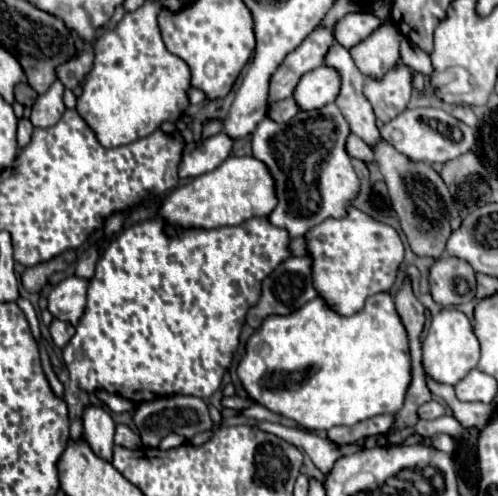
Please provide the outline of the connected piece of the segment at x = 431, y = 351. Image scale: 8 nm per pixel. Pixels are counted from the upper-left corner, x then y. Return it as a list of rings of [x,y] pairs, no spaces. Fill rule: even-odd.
[[[440,310],[430,324],[430,330],[422,344],[422,364],[428,378],[454,386],[460,382],[472,368],[476,368],[480,358],[480,344],[472,332],[470,320],[458,310]]]

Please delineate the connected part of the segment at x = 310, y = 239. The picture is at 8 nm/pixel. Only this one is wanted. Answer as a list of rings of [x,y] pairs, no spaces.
[[[348,206],[344,218],[328,218],[316,228],[310,228],[306,234],[306,250],[312,258],[312,286],[340,316],[360,312],[368,296],[388,292],[404,258],[404,246],[396,230],[376,222],[354,206]]]

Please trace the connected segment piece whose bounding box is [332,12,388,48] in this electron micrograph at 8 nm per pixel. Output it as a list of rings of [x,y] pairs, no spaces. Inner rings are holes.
[[[354,12],[346,14],[332,26],[332,34],[336,36],[336,42],[340,42],[344,48],[352,48],[354,44],[362,42],[372,30],[376,30],[380,24],[388,22],[388,18],[376,18],[374,14]]]

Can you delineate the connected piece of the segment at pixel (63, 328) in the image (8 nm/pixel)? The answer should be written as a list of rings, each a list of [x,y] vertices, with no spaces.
[[[52,322],[50,324],[50,334],[52,334],[54,344],[58,348],[64,348],[68,344],[68,340],[72,338],[72,332],[74,332],[74,328],[70,324],[66,324],[66,322]]]

